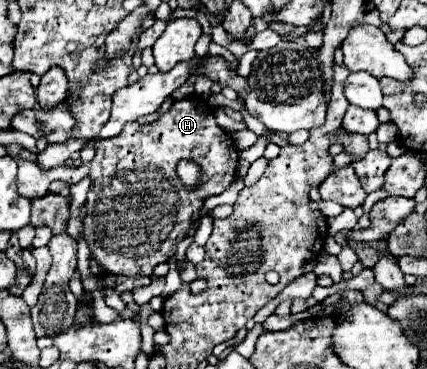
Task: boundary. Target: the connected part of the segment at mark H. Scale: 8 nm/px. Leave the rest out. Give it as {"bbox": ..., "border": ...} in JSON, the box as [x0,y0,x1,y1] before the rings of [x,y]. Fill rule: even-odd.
{"bbox":[17,96,239,276],"border":[[[193,96],[185,100],[177,100],[169,112],[165,112],[153,124],[141,126],[139,122],[129,122],[123,126],[123,132],[115,138],[105,138],[95,142],[95,158],[79,167],[66,165],[49,168],[49,172],[41,172],[37,164],[19,160],[17,188],[19,194],[37,200],[49,192],[49,184],[55,180],[63,180],[67,184],[77,184],[83,178],[91,178],[91,188],[87,194],[87,214],[83,218],[85,230],[83,238],[89,244],[91,254],[97,258],[99,266],[109,274],[121,276],[151,276],[153,268],[161,262],[167,262],[175,254],[175,246],[187,236],[189,226],[193,224],[193,214],[203,208],[203,202],[209,196],[221,194],[233,180],[237,172],[239,152],[233,138],[221,130],[215,122],[211,106],[207,108],[205,100]],[[179,160],[193,160],[201,168],[201,188],[185,188],[177,178]]]}

